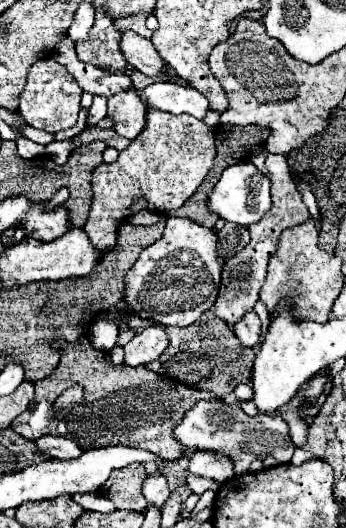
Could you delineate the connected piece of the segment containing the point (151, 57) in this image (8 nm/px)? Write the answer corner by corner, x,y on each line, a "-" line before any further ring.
130,29
120,31
120,51
124,53
126,61
134,69
142,71
148,77
158,75
160,71
166,71
166,67
164,67
166,63
160,59
160,55
152,47
152,43

